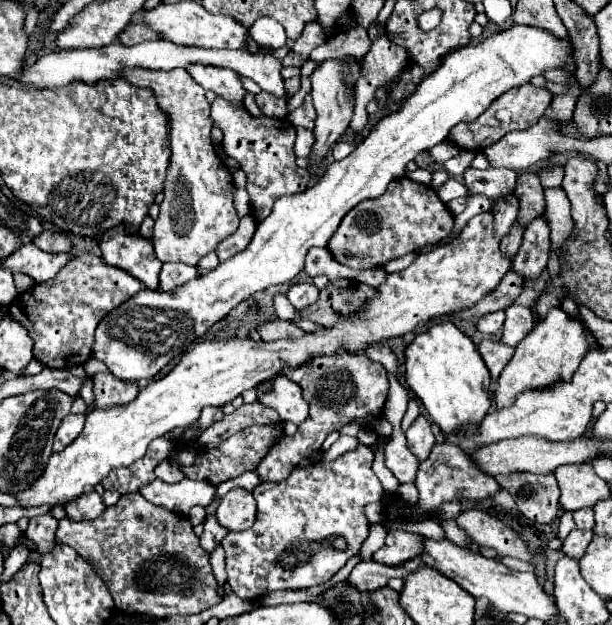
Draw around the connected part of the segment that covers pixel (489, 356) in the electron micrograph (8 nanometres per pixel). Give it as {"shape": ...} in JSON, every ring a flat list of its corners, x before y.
{"shape":[[484,339,480,341,478,345,478,351,490,371,490,377,492,377,492,385,496,385,502,369,506,367,506,363,512,359,514,355,514,347,510,345,504,345,502,341,496,341,496,339]]}

